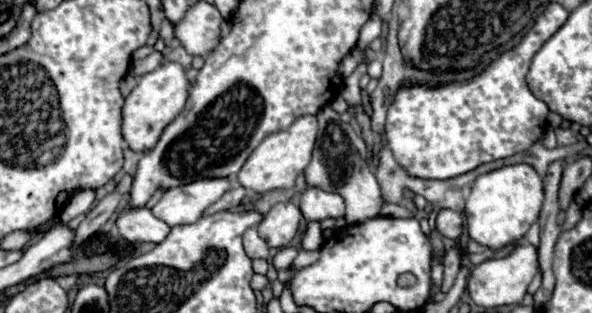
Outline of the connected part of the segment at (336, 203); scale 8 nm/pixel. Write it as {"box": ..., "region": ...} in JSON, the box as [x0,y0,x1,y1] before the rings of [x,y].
{"box":[300,187,344,221],"region":[[[308,187],[300,199],[300,211],[306,221],[324,221],[324,219],[342,219],[344,201],[338,193],[326,193],[316,187]]]}

